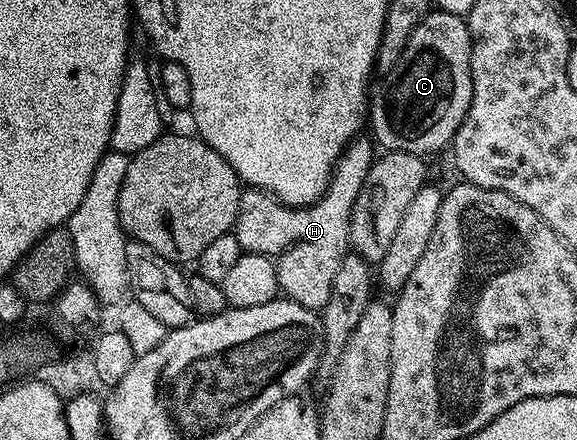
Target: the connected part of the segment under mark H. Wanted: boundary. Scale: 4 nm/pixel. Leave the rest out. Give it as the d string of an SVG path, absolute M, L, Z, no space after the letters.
M356 137L347 144L343 150L343 156L335 165L331 181L327 185L327 192L316 203L311 203L307 207L286 207L274 195L258 189L244 190L239 196L239 208L233 234L240 248L244 252L269 259L277 269L280 292L302 307L321 309L327 304L329 293L333 289L333 276L337 273L337 265L341 265L343 256L348 254L349 225L351 224L353 205L357 201L357 193L361 193L361 189L365 185L365 177L377 155L372 140L363 138Z

